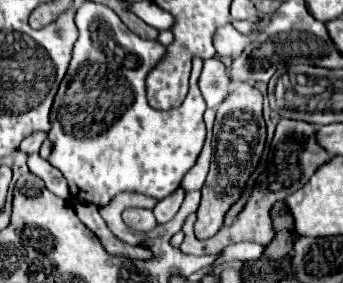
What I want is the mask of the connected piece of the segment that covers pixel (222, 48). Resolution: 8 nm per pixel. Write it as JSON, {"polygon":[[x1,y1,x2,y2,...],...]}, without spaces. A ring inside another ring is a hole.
{"polygon":[[226,24,218,28,214,34,214,46,218,56,238,56,250,42,254,40,254,34,240,34,232,24]]}

